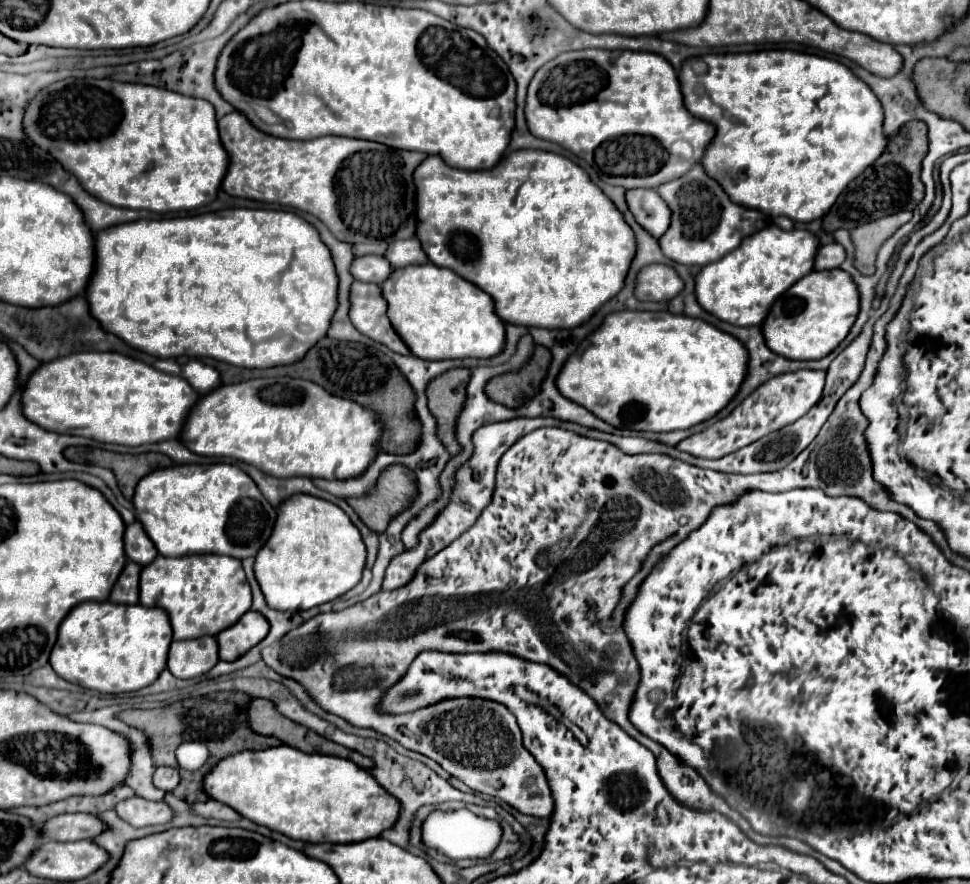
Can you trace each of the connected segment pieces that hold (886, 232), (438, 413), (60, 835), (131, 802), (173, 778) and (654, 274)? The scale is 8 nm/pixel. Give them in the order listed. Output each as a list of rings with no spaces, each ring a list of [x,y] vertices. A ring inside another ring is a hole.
[[[902,211],[890,217],[882,217],[878,221],[866,223],[852,231],[852,241],[856,245],[856,269],[864,275],[876,273],[876,255],[882,243],[896,233],[896,229],[912,219],[910,211]]]
[[[450,369],[428,385],[428,407],[438,419],[438,437],[452,455],[462,451],[456,439],[456,421],[462,405],[466,403],[466,385],[470,369]]]
[[[64,813],[58,817],[52,817],[44,827],[42,835],[46,839],[54,841],[82,841],[82,839],[94,839],[100,833],[104,833],[108,825],[88,813]]]
[[[142,797],[120,801],[116,805],[116,813],[132,827],[164,825],[164,823],[170,823],[174,817],[174,811],[164,801],[146,801]]]
[[[156,767],[156,773],[154,773],[154,785],[162,791],[172,791],[176,785],[180,783],[180,777],[178,777],[178,769],[174,767]]]
[[[648,265],[638,275],[636,297],[640,301],[668,301],[684,289],[684,281],[670,265]]]

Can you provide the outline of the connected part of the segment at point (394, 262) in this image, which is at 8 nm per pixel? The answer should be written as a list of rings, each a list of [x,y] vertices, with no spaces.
[[[406,239],[406,241],[394,241],[390,243],[386,255],[384,255],[392,267],[408,267],[408,265],[426,265],[430,263],[426,253],[422,251],[422,245],[418,239]]]

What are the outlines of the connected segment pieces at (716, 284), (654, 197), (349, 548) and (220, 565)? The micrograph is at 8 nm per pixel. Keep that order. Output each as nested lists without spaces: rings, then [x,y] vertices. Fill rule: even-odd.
[[[770,225],[760,233],[754,233],[754,237],[746,237],[734,251],[720,261],[706,265],[696,275],[698,303],[708,309],[708,313],[732,325],[762,325],[774,301],[798,279],[814,271],[814,253],[818,253],[818,249],[818,237],[806,229],[784,231]]]
[[[632,189],[626,193],[630,211],[636,221],[652,235],[662,237],[670,225],[670,207],[662,201],[658,191],[654,189]]]
[[[294,495],[278,507],[274,531],[256,555],[254,573],[272,609],[306,611],[356,587],[364,567],[366,545],[362,545],[362,537],[350,517],[330,501]]]
[[[158,555],[140,573],[140,605],[168,611],[174,639],[198,639],[216,635],[234,625],[252,605],[252,591],[246,581],[242,563],[226,555]]]

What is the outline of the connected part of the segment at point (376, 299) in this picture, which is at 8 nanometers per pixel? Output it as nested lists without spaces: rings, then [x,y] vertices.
[[[354,281],[350,289],[350,301],[350,319],[360,333],[386,345],[394,353],[410,355],[410,349],[388,319],[388,303],[382,295],[380,285]]]

